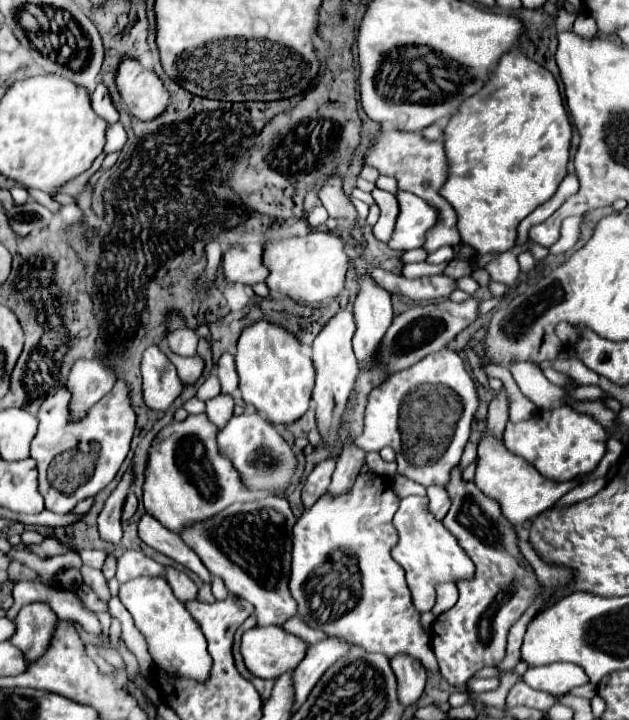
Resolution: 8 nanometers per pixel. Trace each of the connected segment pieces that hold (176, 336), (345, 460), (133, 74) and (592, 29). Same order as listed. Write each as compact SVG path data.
M177 313L169 315L169 349L181 357L193 357L197 353L197 335L189 327L185 327L183 319Z
M355 443L345 447L337 457L337 469L333 473L333 481L329 485L329 493L337 495L337 493L347 491L353 485L359 469L363 465L363 459L365 459L365 453Z
M133 57L121 59L115 85L129 107L129 113L141 121L155 119L169 105L169 93L165 91L161 79Z
M579 13L573 25L575 33L579 33L579 37L583 39L595 39L597 37L597 25L593 17L587 17L587 13Z

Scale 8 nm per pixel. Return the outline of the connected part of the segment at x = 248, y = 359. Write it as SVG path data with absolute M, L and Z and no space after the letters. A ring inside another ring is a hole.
M269 321L249 325L237 341L235 365L243 401L265 413L271 423L293 423L311 407L315 367L313 361L301 353L301 341L291 331Z

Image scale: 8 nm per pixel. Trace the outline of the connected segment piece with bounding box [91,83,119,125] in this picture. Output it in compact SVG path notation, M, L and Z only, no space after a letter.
M101 83L97 85L97 89L95 89L93 97L91 97L91 105L93 105L93 111L95 111L101 119L105 119L109 125L119 121L119 113L117 113L117 109L115 109L113 103L111 103L111 97L109 97L105 85L101 85Z

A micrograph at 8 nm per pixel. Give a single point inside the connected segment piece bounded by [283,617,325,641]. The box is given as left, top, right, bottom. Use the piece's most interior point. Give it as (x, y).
(296, 626)

